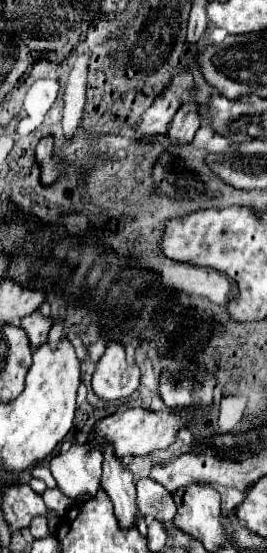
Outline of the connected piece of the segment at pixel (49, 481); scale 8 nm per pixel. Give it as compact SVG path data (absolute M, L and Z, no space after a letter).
M39 464L39 466L35 466L35 468L31 470L33 478L41 478L41 480L47 484L47 488L55 488L55 480L51 478L49 472L51 472L51 470L49 470L45 464Z

